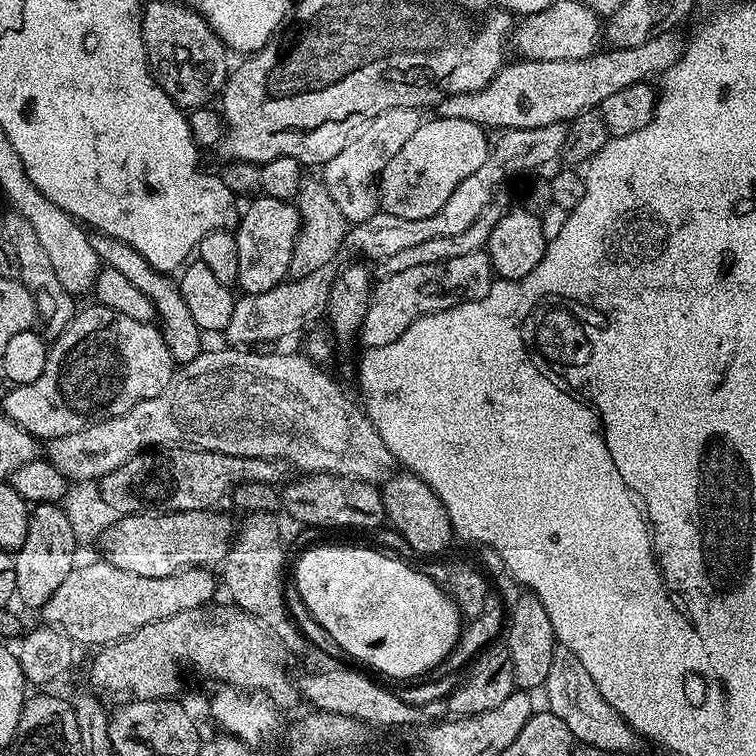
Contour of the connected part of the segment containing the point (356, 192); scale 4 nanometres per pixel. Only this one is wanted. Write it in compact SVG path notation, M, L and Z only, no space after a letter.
M391 108L382 114L378 114L369 120L363 120L350 134L346 146L334 154L322 165L322 179L330 198L338 202L338 208L352 224L362 222L370 218L375 212L381 211L380 206L380 175L384 173L386 162L414 138L414 134L420 128L422 117L421 109Z

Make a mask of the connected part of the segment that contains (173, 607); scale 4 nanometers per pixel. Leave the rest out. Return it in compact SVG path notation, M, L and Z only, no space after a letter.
M107 560L82 567L76 564L40 609L40 615L47 625L67 633L77 645L107 646L128 637L142 626L207 605L216 592L216 584L218 588L217 577L215 580L211 572L201 566L184 569L166 579L144 578L120 570Z

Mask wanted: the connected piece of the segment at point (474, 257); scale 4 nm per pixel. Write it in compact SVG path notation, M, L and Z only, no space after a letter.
M484 250L450 258L448 261L413 266L401 273L391 273L372 289L370 306L360 328L359 343L364 343L363 347L368 350L386 346L397 340L415 320L421 320L423 316L450 310L468 300L480 300L489 292L493 283L492 263Z

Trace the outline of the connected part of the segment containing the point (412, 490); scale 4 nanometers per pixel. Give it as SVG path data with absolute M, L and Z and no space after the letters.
M407 470L401 473L401 476L391 475L382 484L384 515L387 523L413 547L417 557L439 557L444 554L439 552L446 551L451 546L452 540L454 541L450 514L446 514L446 506L442 506L438 494L434 494L434 490L425 480Z

